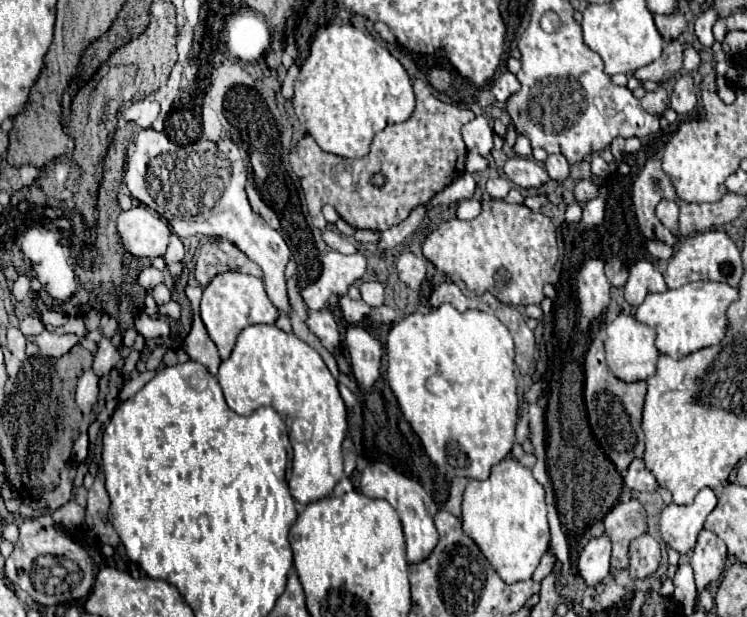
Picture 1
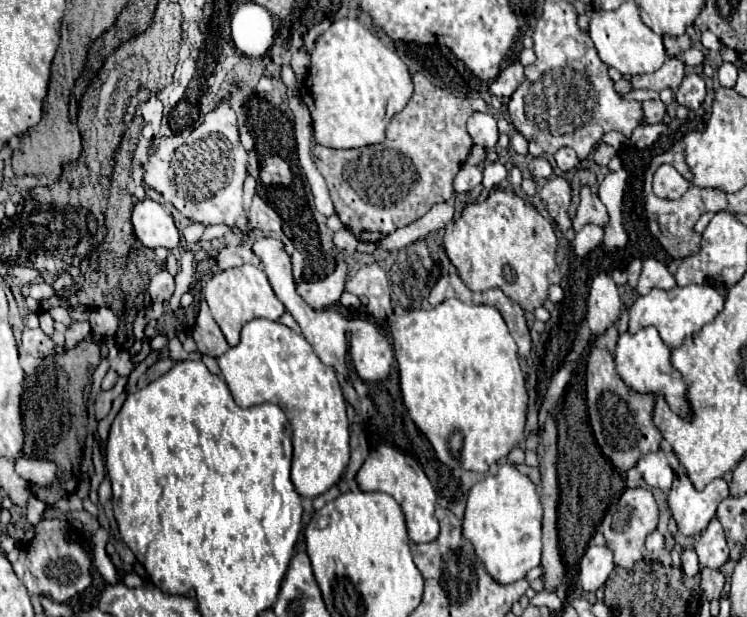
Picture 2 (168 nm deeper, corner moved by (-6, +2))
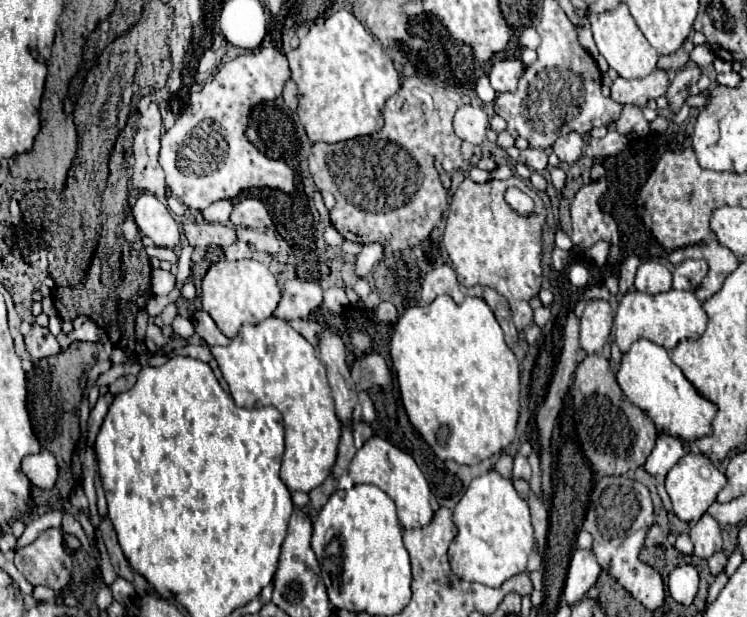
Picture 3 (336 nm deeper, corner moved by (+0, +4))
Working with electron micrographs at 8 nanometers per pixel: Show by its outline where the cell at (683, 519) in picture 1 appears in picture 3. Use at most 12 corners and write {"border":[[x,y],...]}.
{"border":[[699,452],[667,474],[673,512],[697,522],[725,486]]}

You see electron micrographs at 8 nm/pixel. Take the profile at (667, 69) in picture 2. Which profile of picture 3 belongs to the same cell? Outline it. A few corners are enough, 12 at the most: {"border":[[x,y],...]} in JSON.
{"border":[[665,70],[641,80],[617,78],[611,98],[619,104],[645,106],[669,88]]}

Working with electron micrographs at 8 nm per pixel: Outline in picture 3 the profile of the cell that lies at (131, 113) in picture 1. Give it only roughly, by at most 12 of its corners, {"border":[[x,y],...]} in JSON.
{"border":[[155,102],[133,138],[133,188],[165,196]]}

